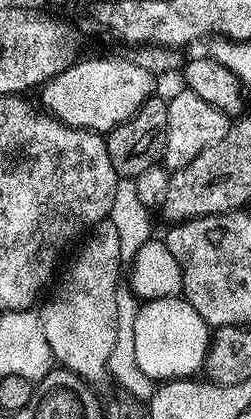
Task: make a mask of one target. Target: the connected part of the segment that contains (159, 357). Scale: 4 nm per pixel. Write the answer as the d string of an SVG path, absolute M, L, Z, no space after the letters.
M182 296L147 300L136 314L136 362L155 382L194 378L203 371L212 348L212 329Z

